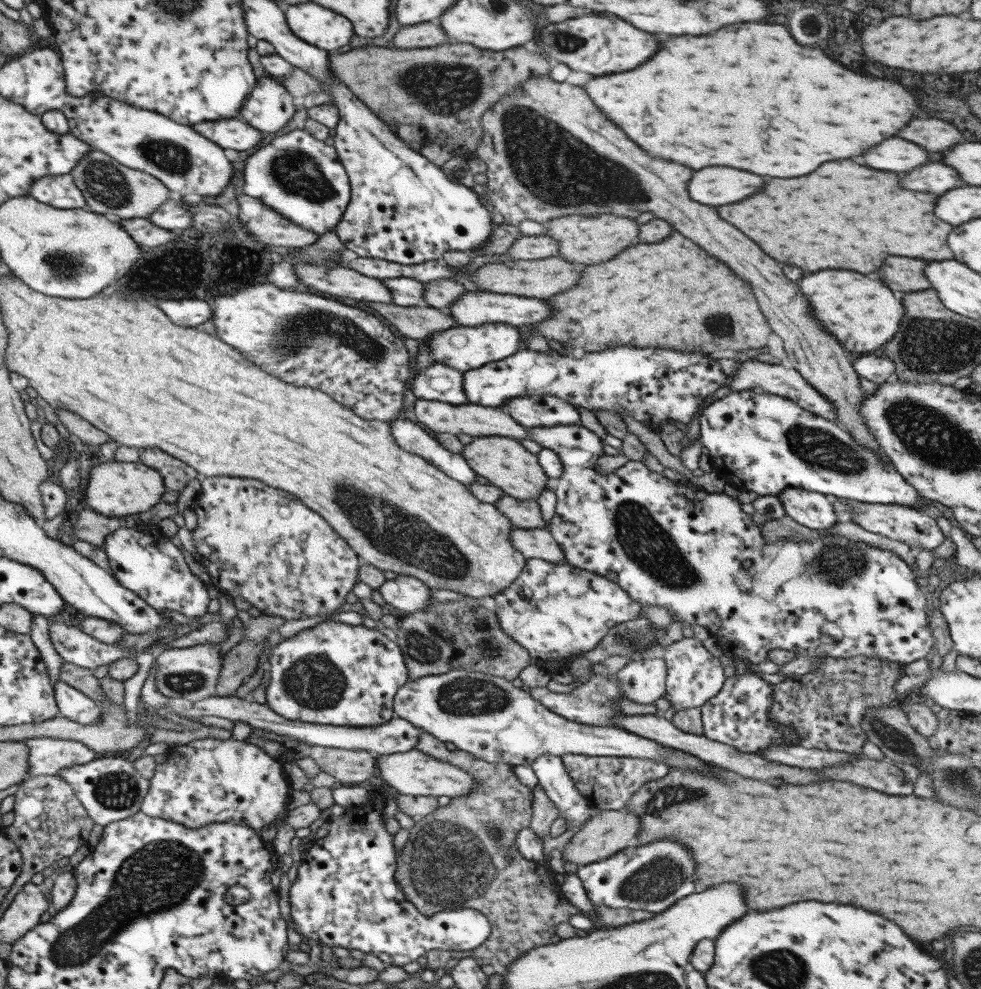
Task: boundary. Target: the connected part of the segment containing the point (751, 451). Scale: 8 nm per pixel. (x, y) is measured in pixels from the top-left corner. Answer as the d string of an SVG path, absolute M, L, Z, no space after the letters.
M752 390L732 392L710 403L699 419L700 439L709 450L712 472L740 491L752 490L766 496L779 495L783 489L792 487L868 504L899 504L921 511L928 510L918 503L919 498L925 496L921 496L921 492L905 481L884 453L877 454L858 444L841 425L812 414L783 396L760 394Z

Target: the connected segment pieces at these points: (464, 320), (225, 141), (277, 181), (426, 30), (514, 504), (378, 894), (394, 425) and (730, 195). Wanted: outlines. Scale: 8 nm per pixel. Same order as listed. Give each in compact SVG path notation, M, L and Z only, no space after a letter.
M466 291L462 293L449 307L442 312L450 315L457 326L476 326L478 324L502 323L520 327L546 322L552 316L551 304L547 299L500 294L488 291Z
M236 118L204 121L191 127L218 146L232 150L248 150L262 140L261 130L252 128L246 121L240 122Z
M295 129L282 134L282 136L274 138L270 144L258 148L246 160L242 173L244 195L261 200L266 206L285 216L294 224L310 232L315 232L319 236L335 230L351 199L349 177L343 164L338 160L335 146L326 145L305 129Z
M432 22L403 26L394 38L396 49L432 48L446 42L448 38L444 36L444 30Z
M504 493L495 505L514 527L520 529L549 528L536 500L518 500Z
M367 787L368 793L370 793L370 800L364 802L361 805L355 806L353 809L348 808L344 811L344 814L340 816L331 816L327 822L328 834L323 838L315 839L311 842L310 848L302 855L303 864L298 867L297 876L294 882L291 882L289 890L292 928L300 934L301 938L312 938L316 940L321 946L342 946L342 948L348 948L348 950L361 950L368 954L374 954L378 956L386 966L404 966L404 964L410 964L410 962L416 962L420 956L425 956L429 950L472 950L479 947L486 939L490 938L491 924L487 916L484 916L482 912L474 909L456 909L453 911L445 911L437 913L434 917L424 916L418 909L409 901L406 900L405 894L400 890L400 887L396 882L397 871L397 850L394 847L394 836L388 833L386 830L386 824L384 823L383 814L385 800L383 794L377 791L374 787Z
M395 418L391 422L391 433L400 448L424 457L438 470L445 472L462 484L476 481L477 474L461 454L450 452L436 438L409 419Z
M704 168L694 172L688 182L690 198L708 204L708 206L724 206L756 194L764 184L764 178L752 172L740 172L736 168Z

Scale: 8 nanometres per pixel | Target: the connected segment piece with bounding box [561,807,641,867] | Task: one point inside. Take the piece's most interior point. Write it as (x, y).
(607, 832)

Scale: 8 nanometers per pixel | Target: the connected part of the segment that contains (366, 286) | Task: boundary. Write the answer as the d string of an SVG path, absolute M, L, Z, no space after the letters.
M308 262L294 263L296 281L310 290L333 294L345 301L393 303L390 291L381 279L370 278L357 270L334 265L313 265Z

